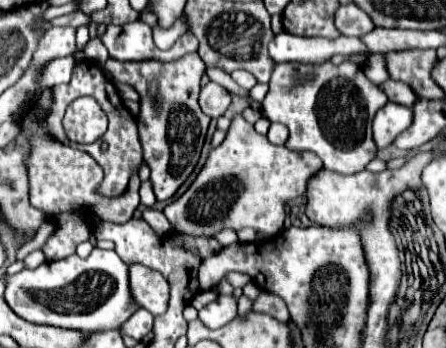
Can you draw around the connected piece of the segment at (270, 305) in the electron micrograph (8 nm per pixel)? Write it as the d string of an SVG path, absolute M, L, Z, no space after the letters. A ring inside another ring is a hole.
M262 290L260 296L254 300L254 310L264 312L264 314L272 314L280 322L290 320L290 314L288 314L288 308L286 308L284 300L280 296L272 294L272 292L266 292L266 290Z

